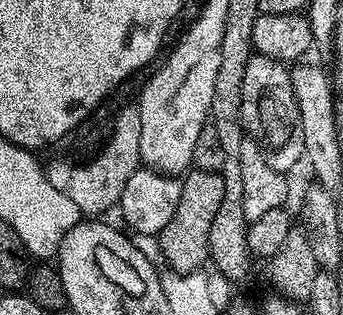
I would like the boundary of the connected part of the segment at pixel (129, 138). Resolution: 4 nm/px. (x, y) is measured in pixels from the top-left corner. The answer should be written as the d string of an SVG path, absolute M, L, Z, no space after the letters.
M136 106L125 107L113 119L113 132L108 132L107 138L100 144L99 150L86 163L64 163L57 159L48 164L47 174L51 185L64 193L70 201L79 205L82 216L101 217L104 211L118 206L123 197L123 185L131 181L131 173L135 173L142 166L139 153L139 113Z

